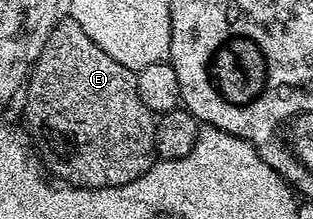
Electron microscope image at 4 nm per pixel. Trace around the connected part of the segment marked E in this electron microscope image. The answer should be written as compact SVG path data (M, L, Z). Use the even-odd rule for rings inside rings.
M63 19L55 26L41 51L41 55L35 61L35 68L31 70L31 76L25 86L28 125L26 128L29 130L30 136L37 142L38 148L41 150L42 160L52 178L68 185L81 185L85 189L108 189L109 187L121 187L133 183L141 175L148 173L156 164L155 123L157 117L156 114L149 111L149 107L145 107L145 103L141 103L141 95L137 95L135 75L136 70L117 63L117 59L113 59L113 55L105 55L105 51L101 51L101 47L97 47L97 43L93 43L93 39L89 39L89 35L85 35L85 31L81 31L81 27L75 21Z

